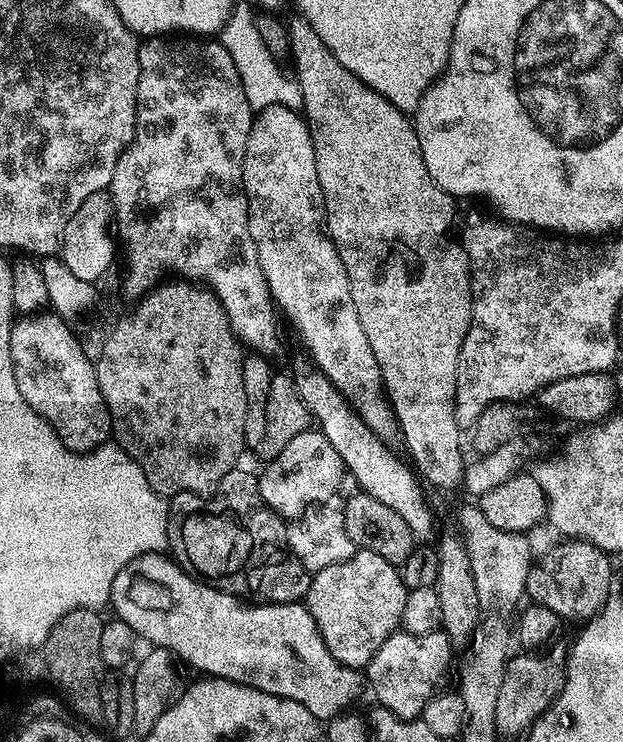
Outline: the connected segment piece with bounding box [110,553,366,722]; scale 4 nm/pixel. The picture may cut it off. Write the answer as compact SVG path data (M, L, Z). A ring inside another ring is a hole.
M145 553L134 558L116 576L110 593L115 615L126 622L126 626L130 626L130 630L134 630L141 641L149 640L149 645L170 650L185 665L188 663L190 667L197 668L205 677L233 680L266 694L290 698L306 706L306 710L310 710L310 714L314 714L314 718L321 722L341 715L347 709L344 707L351 700L358 699L360 691L366 688L365 673L338 662L303 603L245 602L228 592L213 588L191 571L165 558L159 553Z

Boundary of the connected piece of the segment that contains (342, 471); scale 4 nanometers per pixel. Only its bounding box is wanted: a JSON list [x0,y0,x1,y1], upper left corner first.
[259,430,346,522]

